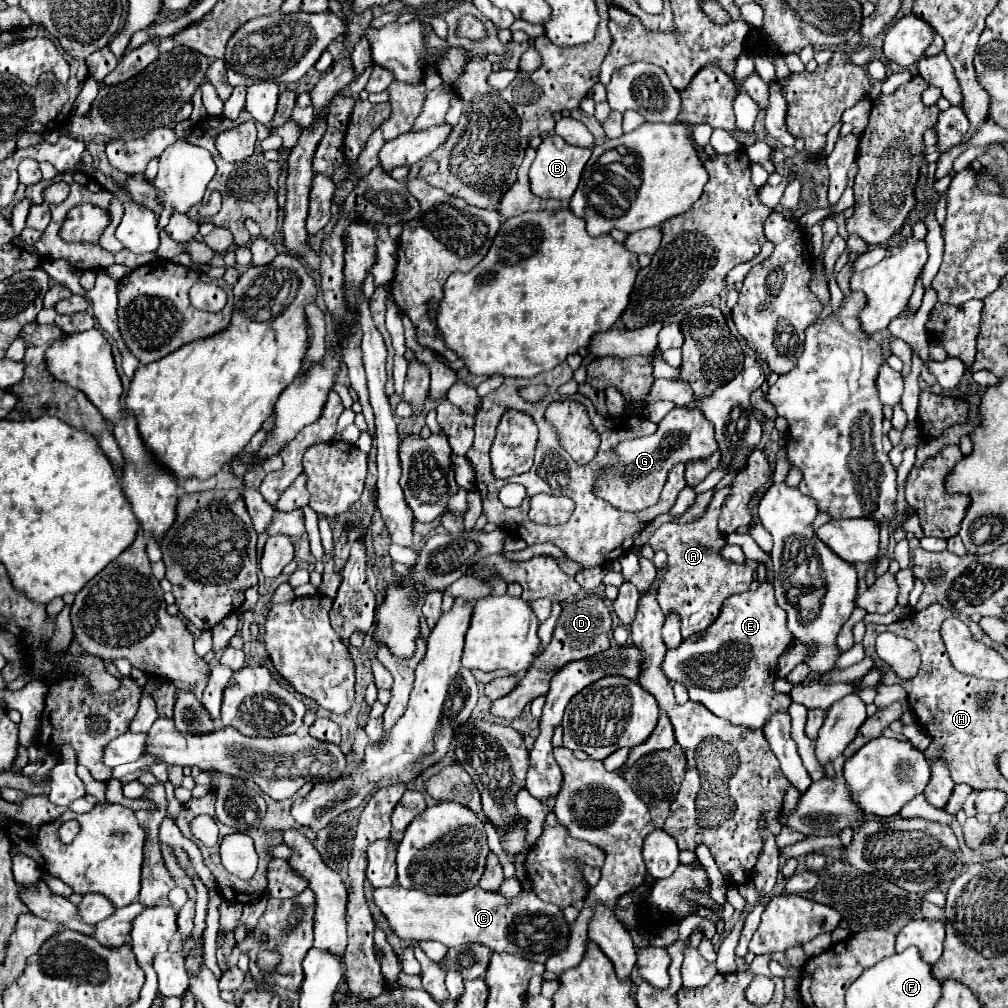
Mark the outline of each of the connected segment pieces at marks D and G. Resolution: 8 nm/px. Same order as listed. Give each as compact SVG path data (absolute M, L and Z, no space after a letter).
M591 593L591 595L585 595L581 599L575 599L573 603L565 603L561 615L559 615L559 621L555 625L555 631L553 631L553 637L551 637L551 643L545 647L543 655L539 655L533 663L533 667L527 671L527 675L519 681L519 685L505 697L493 701L491 705L491 715L499 715L499 717L509 717L509 719L515 719L521 715L523 707L529 705L535 697L541 697L541 695L547 695L549 691L549 681L551 677L561 669L565 667L567 663L571 661L579 661L579 659L587 659L587 657L593 657L605 649L609 649L609 633L611 633L611 613L605 605L605 601Z
M675 407L661 419L659 429L653 435L629 439L615 447L621 457L621 463L605 477L599 477L595 493L621 511L643 511L659 501L667 471L673 465L709 457L715 449L717 441L713 437L713 423L709 423L709 419L701 415L701 411Z

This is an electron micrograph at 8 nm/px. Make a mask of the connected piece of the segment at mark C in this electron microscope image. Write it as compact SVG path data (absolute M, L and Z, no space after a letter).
M391 885L385 889L375 889L375 903L381 909L381 913L387 917L395 935L403 941L439 941L447 949L469 945L469 943L481 943L495 953L525 955L525 959L533 959L537 963L547 963L549 955L557 955L559 951L563 951L567 947L569 933L571 933L571 927L557 905L545 903L537 899L533 891L525 891L525 889L517 897L507 899L499 893L485 891L481 887L473 887L459 895L425 895L423 891L417 891L417 889L409 891L399 885Z

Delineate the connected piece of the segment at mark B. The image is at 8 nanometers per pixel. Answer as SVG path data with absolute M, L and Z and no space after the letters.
M549 135L547 139L543 139L543 143L537 147L537 157L529 169L529 181L531 181L531 191L537 197L551 197L551 199L559 199L563 203L569 203L569 199L573 197L573 191L579 185L581 179L581 171L585 167L585 163L591 157L591 147L575 147L575 145L567 145L559 135Z

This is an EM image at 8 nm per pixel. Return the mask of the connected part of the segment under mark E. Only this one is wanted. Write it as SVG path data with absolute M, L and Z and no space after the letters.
M761 583L757 591L745 591L725 599L719 617L701 633L687 637L677 649L667 651L663 671L671 681L683 683L689 699L703 703L711 713L743 725L761 729L773 711L787 711L791 695L775 693L773 681L777 659L793 641L785 627L785 611L777 607L773 585Z

